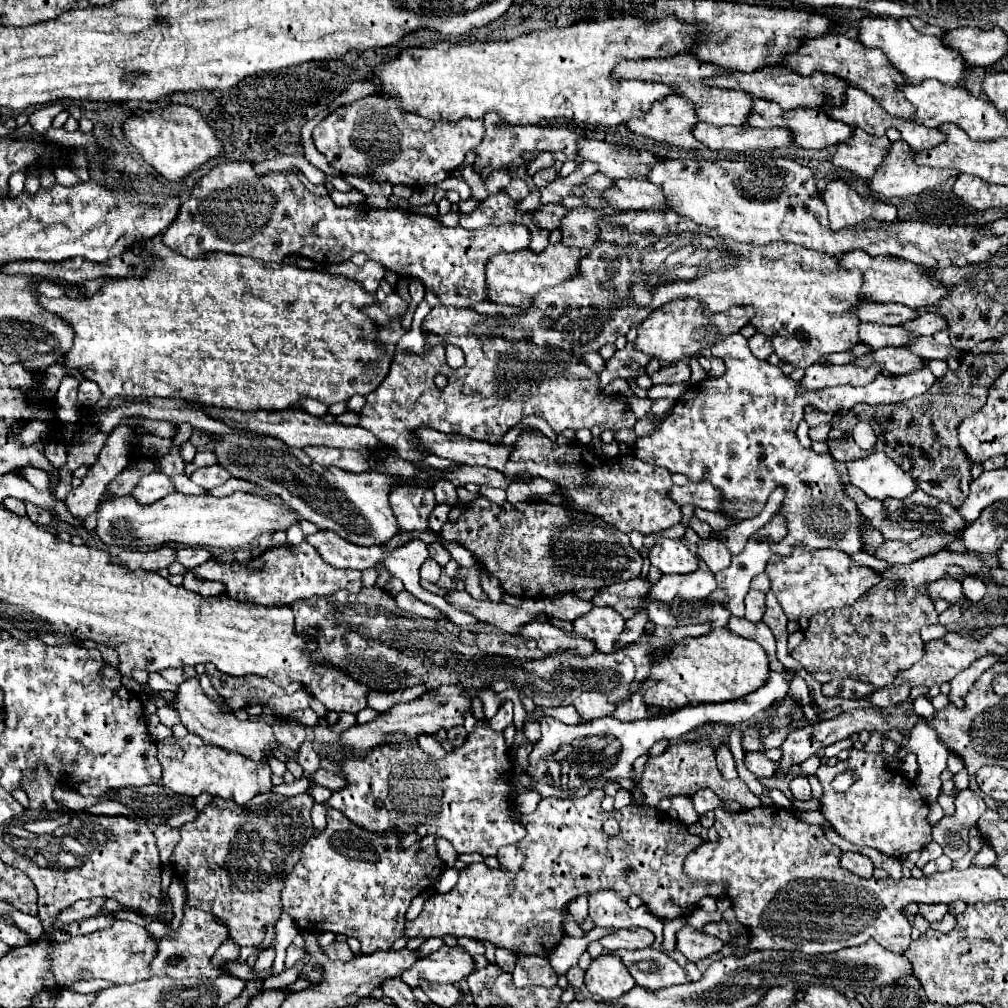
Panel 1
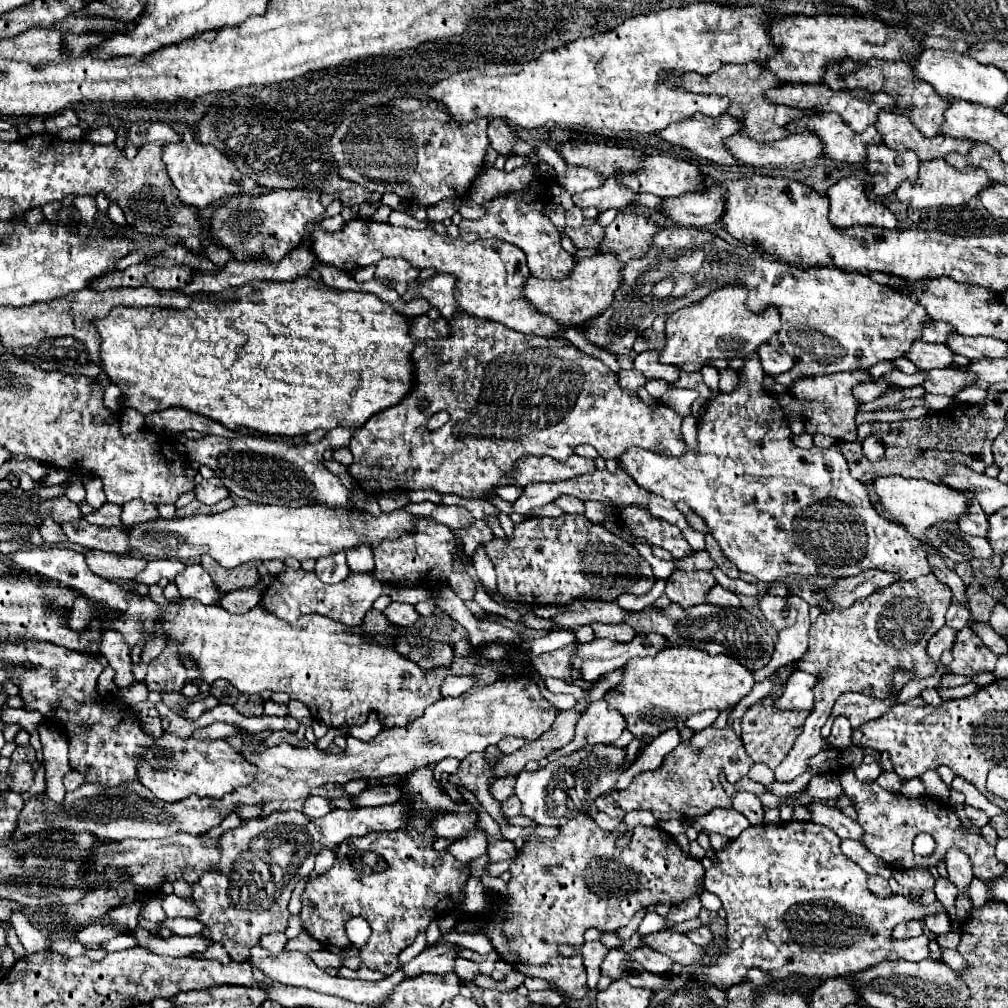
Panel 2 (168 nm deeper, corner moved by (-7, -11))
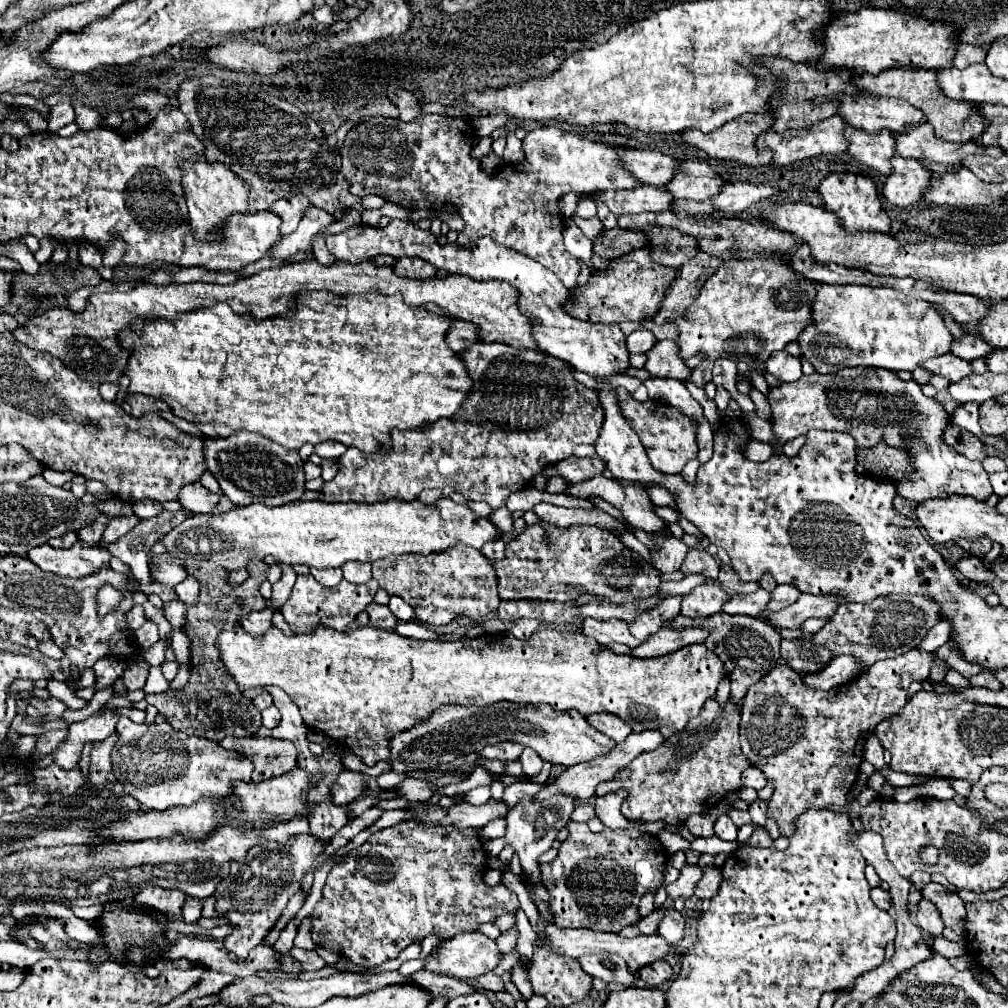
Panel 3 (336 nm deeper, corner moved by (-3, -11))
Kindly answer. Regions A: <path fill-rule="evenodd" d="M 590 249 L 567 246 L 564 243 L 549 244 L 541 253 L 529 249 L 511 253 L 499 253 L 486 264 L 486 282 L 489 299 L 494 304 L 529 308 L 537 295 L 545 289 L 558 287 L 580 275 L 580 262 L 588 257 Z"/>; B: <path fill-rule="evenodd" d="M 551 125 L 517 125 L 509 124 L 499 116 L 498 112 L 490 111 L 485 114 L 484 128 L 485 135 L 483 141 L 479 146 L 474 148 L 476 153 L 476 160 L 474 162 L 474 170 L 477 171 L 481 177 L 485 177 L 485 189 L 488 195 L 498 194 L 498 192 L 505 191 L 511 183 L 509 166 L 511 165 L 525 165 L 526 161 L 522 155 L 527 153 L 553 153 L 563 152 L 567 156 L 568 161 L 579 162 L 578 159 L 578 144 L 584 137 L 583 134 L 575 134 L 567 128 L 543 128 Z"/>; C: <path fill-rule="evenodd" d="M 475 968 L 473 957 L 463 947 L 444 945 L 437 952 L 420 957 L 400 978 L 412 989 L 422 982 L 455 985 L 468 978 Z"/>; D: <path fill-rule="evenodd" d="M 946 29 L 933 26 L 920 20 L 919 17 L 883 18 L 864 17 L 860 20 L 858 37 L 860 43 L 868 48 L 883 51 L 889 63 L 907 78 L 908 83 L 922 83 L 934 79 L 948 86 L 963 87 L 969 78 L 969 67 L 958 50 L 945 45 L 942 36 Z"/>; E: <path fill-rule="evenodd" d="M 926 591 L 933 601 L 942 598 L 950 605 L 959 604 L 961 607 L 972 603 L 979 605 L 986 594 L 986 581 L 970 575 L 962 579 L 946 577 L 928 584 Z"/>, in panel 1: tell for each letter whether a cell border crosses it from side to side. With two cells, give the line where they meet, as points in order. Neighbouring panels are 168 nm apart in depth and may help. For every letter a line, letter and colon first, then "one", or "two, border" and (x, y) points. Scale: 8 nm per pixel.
A: one
B: one
C: one
D: two, border (908, 19), (921, 33), (937, 35), (941, 39)
E: two, border (960, 579), (961, 598), (967, 604)

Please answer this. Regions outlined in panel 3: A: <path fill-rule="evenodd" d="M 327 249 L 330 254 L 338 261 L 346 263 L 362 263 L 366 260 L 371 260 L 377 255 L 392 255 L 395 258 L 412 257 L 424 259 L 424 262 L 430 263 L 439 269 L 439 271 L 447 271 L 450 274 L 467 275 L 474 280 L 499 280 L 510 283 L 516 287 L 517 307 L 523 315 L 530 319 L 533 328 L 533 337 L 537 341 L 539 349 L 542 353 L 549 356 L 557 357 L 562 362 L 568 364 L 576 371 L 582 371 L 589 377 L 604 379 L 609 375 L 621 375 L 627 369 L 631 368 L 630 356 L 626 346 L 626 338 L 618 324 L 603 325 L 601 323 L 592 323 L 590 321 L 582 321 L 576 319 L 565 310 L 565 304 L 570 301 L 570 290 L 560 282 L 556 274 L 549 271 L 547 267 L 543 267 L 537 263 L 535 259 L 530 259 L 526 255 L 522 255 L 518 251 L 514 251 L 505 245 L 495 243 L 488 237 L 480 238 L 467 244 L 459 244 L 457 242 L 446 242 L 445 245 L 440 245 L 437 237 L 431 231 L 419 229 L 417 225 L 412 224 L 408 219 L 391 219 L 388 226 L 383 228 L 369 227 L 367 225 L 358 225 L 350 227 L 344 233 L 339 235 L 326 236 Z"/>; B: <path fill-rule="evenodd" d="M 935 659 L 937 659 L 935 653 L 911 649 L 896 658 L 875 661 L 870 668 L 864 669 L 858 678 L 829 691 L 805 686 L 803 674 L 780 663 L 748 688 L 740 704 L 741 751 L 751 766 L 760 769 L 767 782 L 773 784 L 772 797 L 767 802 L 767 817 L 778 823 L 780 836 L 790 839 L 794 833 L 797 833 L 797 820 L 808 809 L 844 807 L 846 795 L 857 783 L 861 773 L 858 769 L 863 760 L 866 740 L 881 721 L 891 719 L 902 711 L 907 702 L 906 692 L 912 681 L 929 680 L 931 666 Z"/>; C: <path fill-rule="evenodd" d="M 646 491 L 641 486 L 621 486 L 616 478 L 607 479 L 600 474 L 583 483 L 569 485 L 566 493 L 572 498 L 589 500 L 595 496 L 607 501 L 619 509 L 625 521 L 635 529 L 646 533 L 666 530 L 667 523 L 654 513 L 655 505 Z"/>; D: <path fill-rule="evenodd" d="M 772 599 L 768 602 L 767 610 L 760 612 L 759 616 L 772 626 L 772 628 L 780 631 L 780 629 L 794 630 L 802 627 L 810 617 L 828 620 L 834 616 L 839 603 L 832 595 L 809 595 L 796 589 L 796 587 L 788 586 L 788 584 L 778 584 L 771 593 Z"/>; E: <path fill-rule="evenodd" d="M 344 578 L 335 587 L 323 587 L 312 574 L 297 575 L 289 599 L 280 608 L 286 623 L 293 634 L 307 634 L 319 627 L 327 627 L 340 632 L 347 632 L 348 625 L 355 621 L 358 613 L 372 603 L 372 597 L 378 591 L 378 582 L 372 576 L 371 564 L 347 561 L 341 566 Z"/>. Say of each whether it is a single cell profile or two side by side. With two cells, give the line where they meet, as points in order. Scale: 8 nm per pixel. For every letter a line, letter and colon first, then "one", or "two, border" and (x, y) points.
A: one
B: one
C: one
D: two, border (801, 592), (798, 598), (790, 605), (782, 609), (767, 610)
E: two, border (373, 578), (359, 584), (343, 579)

